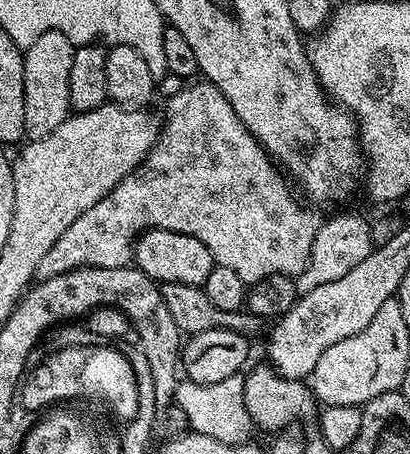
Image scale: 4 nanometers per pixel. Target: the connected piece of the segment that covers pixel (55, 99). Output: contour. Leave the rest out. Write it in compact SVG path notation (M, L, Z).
M44 32L31 47L24 50L23 123L25 137L38 141L51 135L71 113L70 69L76 46L61 32Z

